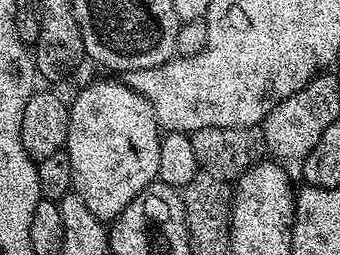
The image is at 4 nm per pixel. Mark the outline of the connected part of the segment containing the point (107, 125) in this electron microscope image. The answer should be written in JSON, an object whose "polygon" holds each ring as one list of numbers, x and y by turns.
{"polygon":[[99,81,79,90,77,98,69,105,69,134,63,150,71,159,72,192,83,199,83,203,87,203,87,211,91,211,91,215,103,223,112,223,123,207,127,207,135,195,139,195,139,191,157,180,161,139,151,103,134,89,128,89,124,83]]}

